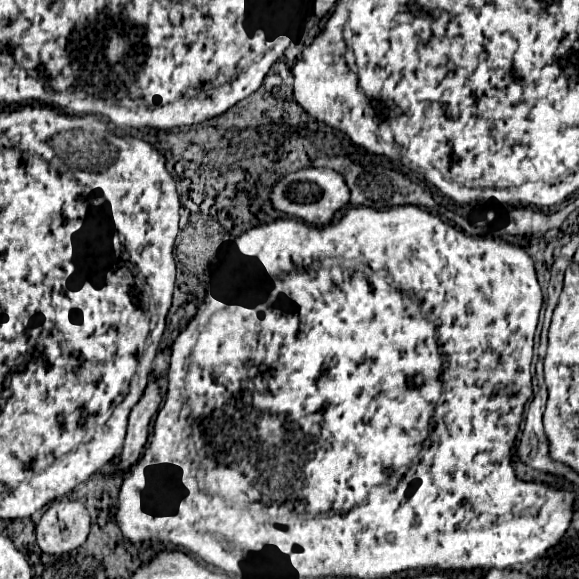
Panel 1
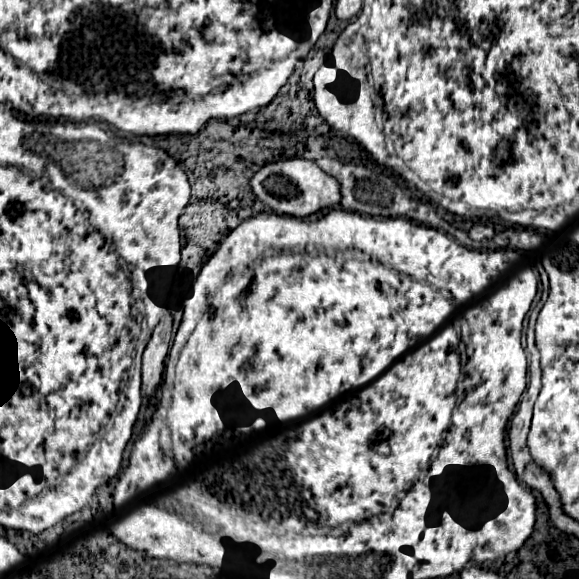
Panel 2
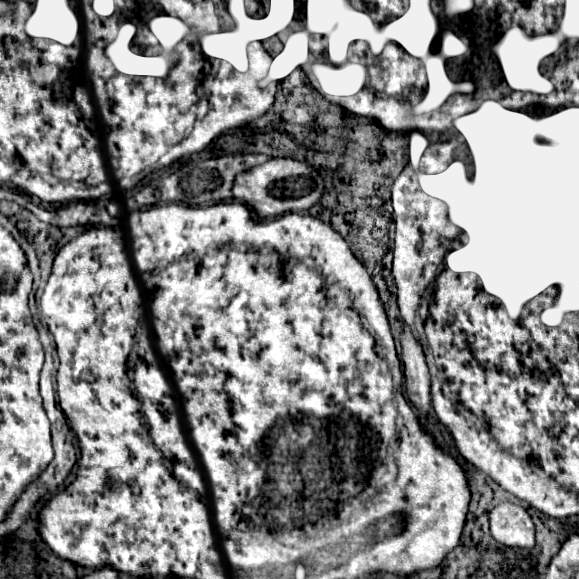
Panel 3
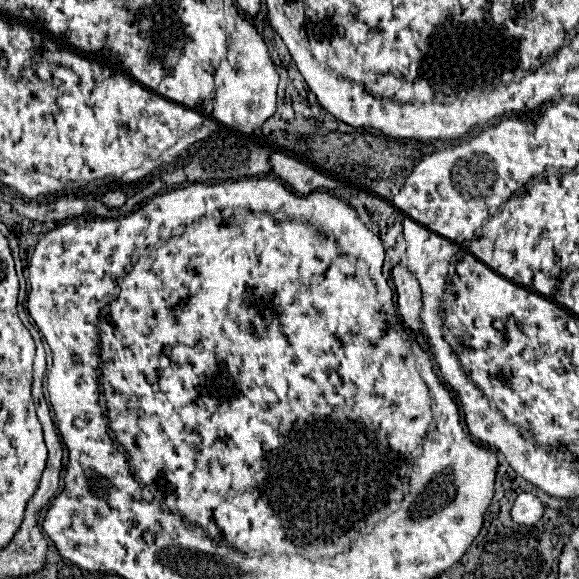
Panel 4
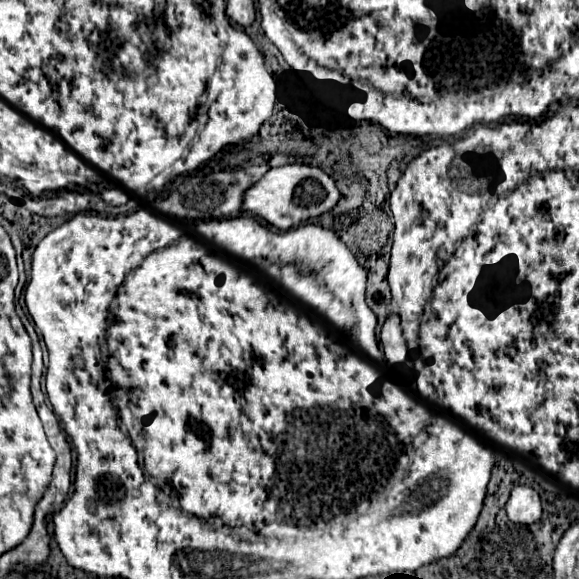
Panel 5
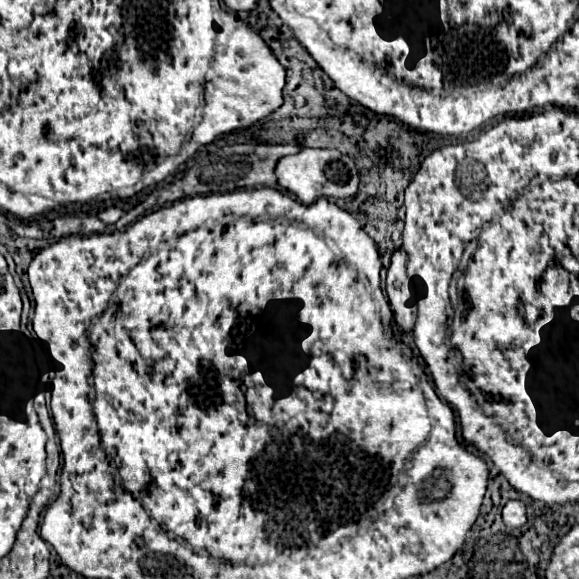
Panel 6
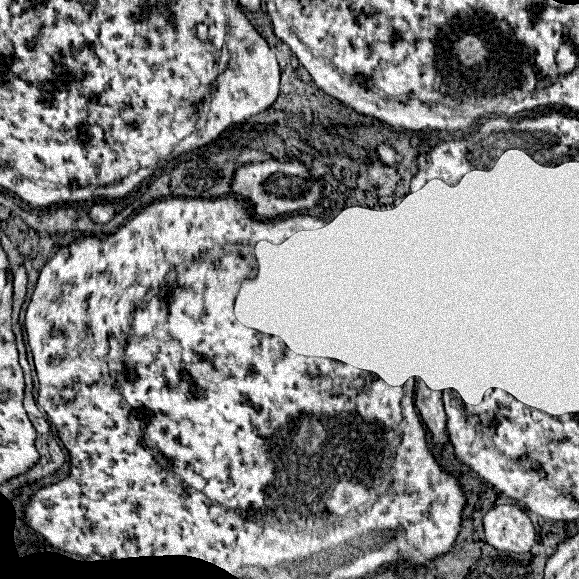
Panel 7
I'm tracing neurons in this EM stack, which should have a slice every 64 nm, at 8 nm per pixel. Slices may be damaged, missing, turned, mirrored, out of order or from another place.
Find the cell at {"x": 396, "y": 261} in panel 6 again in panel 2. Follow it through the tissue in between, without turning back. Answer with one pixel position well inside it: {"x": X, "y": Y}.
{"x": 152, "y": 362}

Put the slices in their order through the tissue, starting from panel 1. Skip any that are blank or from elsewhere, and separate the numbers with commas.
1, 7, 3, 2, 5, 4, 6

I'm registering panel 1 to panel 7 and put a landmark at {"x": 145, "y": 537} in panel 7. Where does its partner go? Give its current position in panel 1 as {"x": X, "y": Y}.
{"x": 438, "y": 549}

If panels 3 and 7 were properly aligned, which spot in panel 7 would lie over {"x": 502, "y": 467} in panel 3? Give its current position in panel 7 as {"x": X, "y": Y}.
{"x": 503, "y": 471}

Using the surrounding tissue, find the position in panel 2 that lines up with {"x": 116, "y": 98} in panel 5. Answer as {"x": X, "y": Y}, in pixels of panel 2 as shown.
{"x": 455, "y": 93}

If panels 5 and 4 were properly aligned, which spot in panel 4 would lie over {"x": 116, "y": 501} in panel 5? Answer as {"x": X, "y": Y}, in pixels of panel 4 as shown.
{"x": 106, "y": 498}

